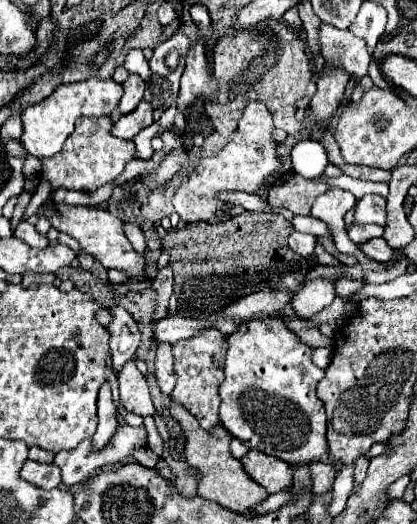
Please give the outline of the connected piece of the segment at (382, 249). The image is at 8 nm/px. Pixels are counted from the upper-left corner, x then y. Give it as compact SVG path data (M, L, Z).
M383 237L371 239L371 243L359 245L359 247L361 247L363 253L371 255L371 259L375 259L375 261L379 261L379 263L387 263L387 261L395 259L395 249L391 249Z

